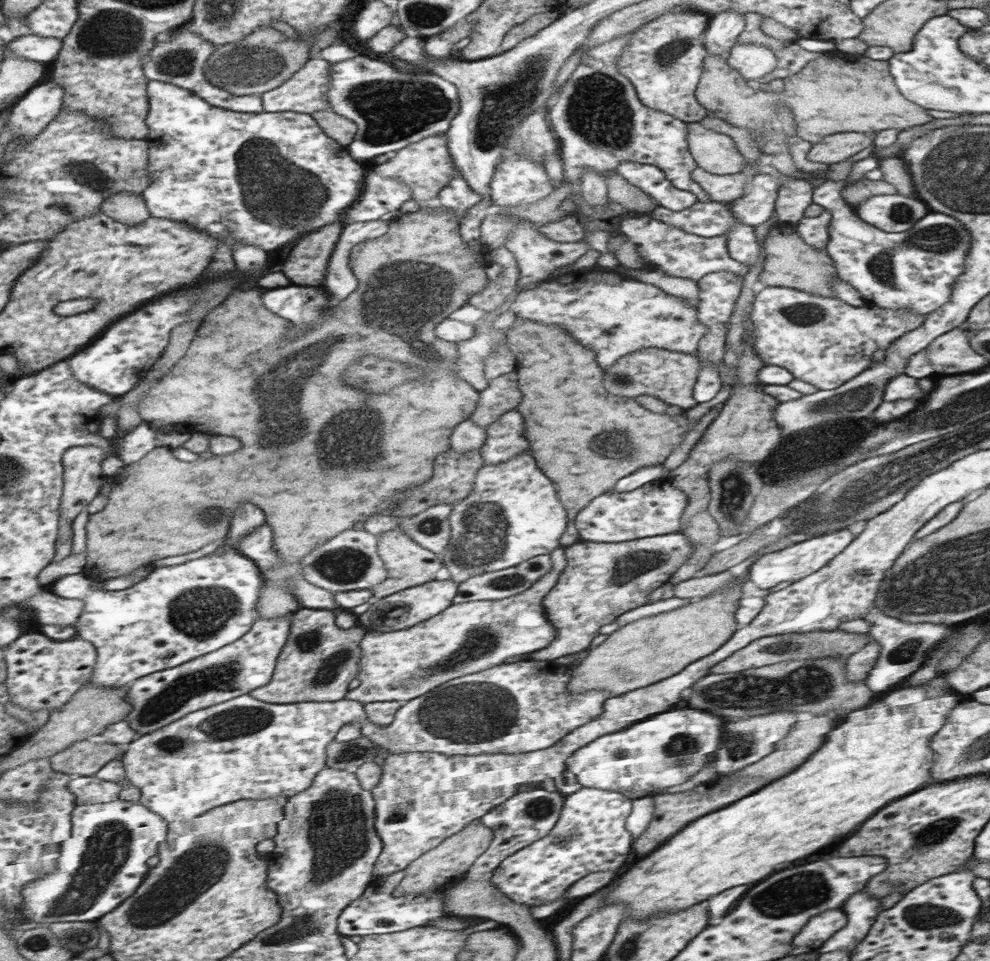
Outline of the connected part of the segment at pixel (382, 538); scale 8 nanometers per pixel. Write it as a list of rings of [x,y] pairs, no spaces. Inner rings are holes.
[[[398,527],[395,530],[386,532],[384,535],[380,535],[378,538],[377,551],[388,571],[388,576],[386,580],[372,588],[372,598],[369,602],[374,603],[385,596],[390,596],[436,579],[436,572],[440,570],[443,564],[435,552],[422,547],[421,544],[415,543]]]

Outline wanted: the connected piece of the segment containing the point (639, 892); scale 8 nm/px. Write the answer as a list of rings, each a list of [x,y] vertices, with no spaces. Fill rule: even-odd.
[[[944,694],[902,708],[874,702],[868,708],[850,712],[846,722],[826,736],[826,744],[814,754],[814,758],[810,756],[802,768],[796,768],[788,776],[764,786],[762,792],[758,790],[752,796],[746,796],[746,800],[738,800],[738,804],[730,804],[710,816],[702,816],[702,820],[694,820],[694,824],[678,832],[670,844],[664,844],[658,852],[646,856],[646,860],[636,862],[622,876],[622,886],[618,886],[614,894],[610,892],[610,900],[606,902],[626,902],[634,918],[646,918],[660,910],[682,910],[722,890],[740,884],[756,884],[772,874],[778,864],[802,860],[832,844],[836,838],[854,832],[886,804],[930,784],[930,768],[934,766],[930,740],[938,730],[942,730],[944,722],[948,722],[946,716],[950,710],[954,710],[964,698],[966,696],[962,694]]]

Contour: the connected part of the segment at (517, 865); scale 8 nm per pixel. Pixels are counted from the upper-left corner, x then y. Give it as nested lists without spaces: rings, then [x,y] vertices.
[[[582,787],[580,790],[566,795],[566,812],[562,812],[562,820],[558,819],[558,828],[550,832],[550,836],[538,840],[538,844],[529,844],[530,848],[521,848],[500,864],[491,874],[491,884],[501,892],[501,895],[512,902],[526,906],[548,904],[560,896],[564,890],[572,886],[576,880],[584,878],[590,872],[606,872],[618,870],[632,852],[632,834],[626,828],[626,819],[632,812],[632,800],[616,792],[599,788]]]

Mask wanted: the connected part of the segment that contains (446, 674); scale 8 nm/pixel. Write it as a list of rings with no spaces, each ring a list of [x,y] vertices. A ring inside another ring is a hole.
[[[564,546],[550,553],[553,557],[554,570],[544,575],[530,588],[502,600],[481,600],[463,603],[452,603],[441,614],[432,619],[415,624],[413,627],[392,632],[371,631],[362,639],[361,648],[364,655],[361,659],[361,673],[357,677],[360,685],[350,690],[347,696],[350,700],[358,700],[367,706],[370,703],[388,701],[409,701],[419,696],[426,695],[436,687],[454,678],[467,676],[476,672],[498,667],[506,659],[518,655],[528,655],[548,647],[558,636],[556,627],[547,619],[543,606],[544,596],[550,589],[557,585],[562,570],[566,568],[566,553]]]

